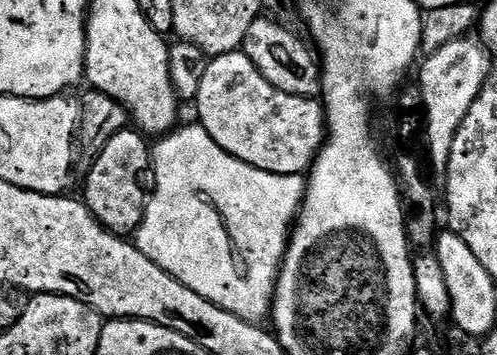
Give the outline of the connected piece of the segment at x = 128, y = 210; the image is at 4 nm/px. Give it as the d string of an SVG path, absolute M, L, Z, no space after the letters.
M126 126L107 142L107 146L103 146L97 159L88 165L89 177L85 180L83 202L89 208L89 213L108 232L122 238L136 233L137 227L141 225L141 219L145 216L147 192L146 189L145 192L141 189L141 180L137 177L151 164L151 148L148 143L145 145L144 139L146 140L146 137L140 131Z

